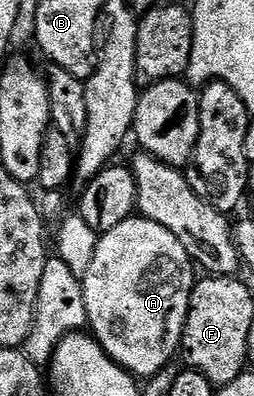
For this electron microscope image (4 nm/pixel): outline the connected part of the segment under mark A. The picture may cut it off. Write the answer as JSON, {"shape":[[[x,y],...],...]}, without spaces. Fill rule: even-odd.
{"shape":[[[132,217],[121,221],[117,229],[109,229],[98,236],[96,253],[93,255],[93,261],[90,262],[89,271],[83,276],[83,292],[85,293],[85,309],[87,310],[87,322],[89,324],[90,334],[105,349],[105,353],[114,363],[119,363],[125,370],[131,372],[136,377],[150,377],[155,375],[163,367],[172,366],[174,357],[180,350],[183,342],[183,326],[187,320],[187,310],[191,308],[191,291],[195,288],[197,282],[196,268],[191,262],[189,253],[185,253],[185,245],[165,229],[165,225],[157,225],[157,221],[149,221],[142,217]]]}

